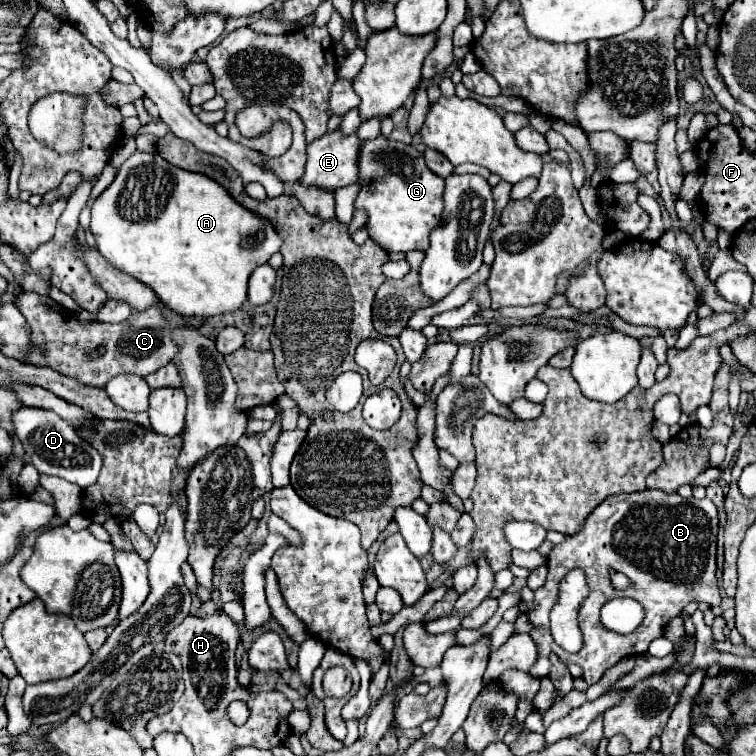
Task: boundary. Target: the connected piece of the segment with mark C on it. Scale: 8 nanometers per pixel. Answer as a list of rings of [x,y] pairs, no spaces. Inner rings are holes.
[[[22,291],[16,297],[16,307],[26,317],[32,335],[32,345],[24,355],[24,361],[38,367],[50,367],[64,377],[80,381],[82,385],[104,387],[112,377],[122,373],[146,377],[148,373],[160,369],[160,365],[172,361],[172,357],[176,355],[176,345],[172,345],[170,341],[170,329],[168,325],[164,325],[164,319],[160,317],[160,313],[156,313],[156,309],[132,313],[128,321],[112,325],[100,321],[82,323],[76,313],[60,307],[50,295],[42,297],[30,291]],[[100,345],[106,347],[104,355],[96,355],[96,349]],[[88,351],[94,355],[86,357],[84,353]]]

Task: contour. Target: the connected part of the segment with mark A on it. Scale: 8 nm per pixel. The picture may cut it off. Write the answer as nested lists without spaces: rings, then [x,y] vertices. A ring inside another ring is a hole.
[[[140,151],[124,161],[112,185],[94,201],[90,229],[108,261],[146,283],[184,317],[236,311],[246,299],[250,273],[280,249],[272,225],[236,205],[214,179],[168,165],[158,153]]]

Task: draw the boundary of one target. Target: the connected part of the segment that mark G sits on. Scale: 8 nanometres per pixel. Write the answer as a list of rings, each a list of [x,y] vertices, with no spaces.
[[[378,135],[376,139],[366,139],[360,155],[358,155],[358,181],[360,181],[360,193],[356,197],[356,209],[364,209],[368,213],[366,229],[370,233],[370,239],[376,241],[384,251],[412,251],[412,249],[428,249],[428,235],[432,227],[440,223],[442,217],[442,193],[444,193],[444,179],[432,173],[426,163],[424,155],[416,151],[412,145],[406,145],[402,141],[388,139],[384,135]]]

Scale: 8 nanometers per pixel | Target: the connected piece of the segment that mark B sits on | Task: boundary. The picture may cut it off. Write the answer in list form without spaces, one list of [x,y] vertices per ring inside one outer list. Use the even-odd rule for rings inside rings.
[[[652,489],[606,497],[588,515],[584,527],[578,533],[566,535],[562,543],[552,547],[546,583],[534,591],[534,609],[530,611],[524,601],[518,605],[514,633],[528,633],[538,647],[538,657],[530,673],[534,677],[546,677],[550,673],[550,653],[554,651],[562,665],[580,665],[584,671],[584,681],[592,685],[600,681],[604,671],[616,665],[620,659],[646,653],[650,641],[662,635],[660,629],[664,621],[680,615],[688,603],[698,601],[720,605],[720,591],[716,583],[716,533],[718,513],[710,499],[684,499],[676,493]],[[576,567],[584,569],[590,595],[582,603],[578,615],[584,647],[572,655],[552,639],[548,613],[556,601],[560,579]],[[610,569],[622,571],[630,579],[630,587],[612,587]],[[614,597],[632,597],[644,607],[644,621],[628,635],[618,635],[600,623],[602,605]]]

